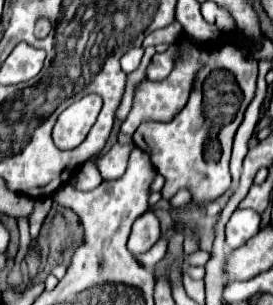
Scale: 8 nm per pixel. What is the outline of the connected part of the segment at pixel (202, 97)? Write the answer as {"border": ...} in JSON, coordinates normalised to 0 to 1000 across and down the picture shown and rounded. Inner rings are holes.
{"border":[[[832,148],[766,193],[758,233],[722,246],[692,338],[634,384],[634,397],[516,403],[487,443],[495,475],[553,508],[560,541],[604,580],[604,613],[590,626],[597,652],[626,652],[656,620],[685,620],[707,639],[707,666],[744,672],[817,639],[846,607],[846,469],[868,410],[883,403],[890,370],[934,311],[941,200],[897,167]]]}

